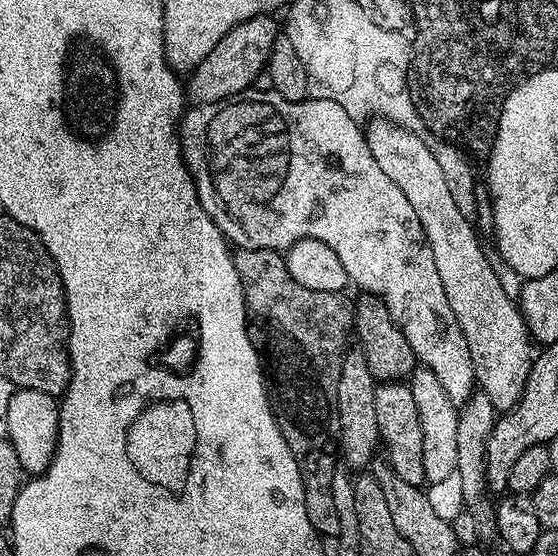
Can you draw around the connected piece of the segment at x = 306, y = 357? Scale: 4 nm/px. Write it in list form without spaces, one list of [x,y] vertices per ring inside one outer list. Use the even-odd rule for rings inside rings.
[[[237,249],[232,255],[236,271],[240,277],[240,281],[245,283],[244,287],[244,312],[248,320],[248,338],[256,347],[257,354],[266,363],[266,370],[270,377],[267,379],[268,403],[272,409],[274,420],[278,424],[278,428],[282,432],[282,440],[286,440],[286,448],[290,448],[290,452],[294,456],[294,464],[298,464],[298,472],[302,476],[302,488],[304,489],[304,499],[306,500],[306,516],[310,519],[310,524],[316,530],[317,535],[324,534],[339,535],[340,517],[338,516],[338,507],[334,504],[334,492],[332,491],[332,480],[334,472],[338,468],[338,431],[336,428],[336,405],[338,404],[338,376],[342,372],[342,360],[344,355],[350,349],[348,343],[348,333],[351,335],[354,330],[356,321],[356,312],[354,309],[353,299],[347,298],[344,292],[318,292],[306,288],[302,284],[298,284],[298,280],[294,280],[288,272],[288,265],[282,257],[279,250],[241,250]]]

